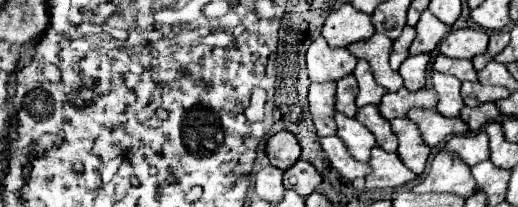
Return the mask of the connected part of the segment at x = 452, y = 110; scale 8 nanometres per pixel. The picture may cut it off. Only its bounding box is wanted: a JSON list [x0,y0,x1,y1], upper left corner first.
[432,72,464,118]

